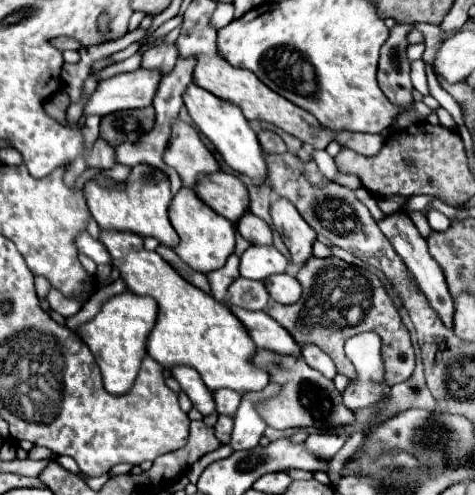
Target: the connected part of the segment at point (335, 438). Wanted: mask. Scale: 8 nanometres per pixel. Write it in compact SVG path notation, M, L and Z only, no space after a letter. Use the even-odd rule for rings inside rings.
M319 433L319 435L311 435L305 445L309 451L313 451L319 457L327 457L333 459L333 455L345 445L347 435L329 435L329 433Z

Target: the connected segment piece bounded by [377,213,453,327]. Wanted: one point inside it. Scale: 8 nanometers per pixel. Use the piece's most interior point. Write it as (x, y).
(398, 228)

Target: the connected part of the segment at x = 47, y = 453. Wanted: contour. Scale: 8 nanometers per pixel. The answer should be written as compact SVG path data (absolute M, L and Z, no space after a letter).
M34 446L28 452L28 458L33 460L42 460L42 459L53 459L56 458L58 455L57 453L51 451L45 447Z

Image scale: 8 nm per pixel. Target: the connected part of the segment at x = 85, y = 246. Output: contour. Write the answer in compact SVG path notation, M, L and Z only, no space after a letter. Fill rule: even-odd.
M81 231L79 237L75 237L75 247L79 253L91 257L97 265L103 265L103 263L111 263L111 257L107 253L107 249L101 245L99 239L93 239L87 231Z

